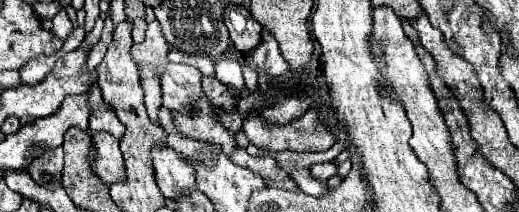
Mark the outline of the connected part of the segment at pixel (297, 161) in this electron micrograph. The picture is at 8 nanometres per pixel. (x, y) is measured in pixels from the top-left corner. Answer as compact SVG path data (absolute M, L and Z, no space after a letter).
M335 143L330 149L325 152L297 152L292 150L284 150L284 152L270 152L266 148L260 148L260 146L254 146L250 144L246 148L246 152L250 156L270 156L278 162L278 166L282 170L286 170L290 174L290 178L300 186L300 190L304 194L310 194L310 196L322 196L326 194L324 190L324 184L314 180L308 172L308 168L312 164L325 163L335 159L345 147L341 143Z

